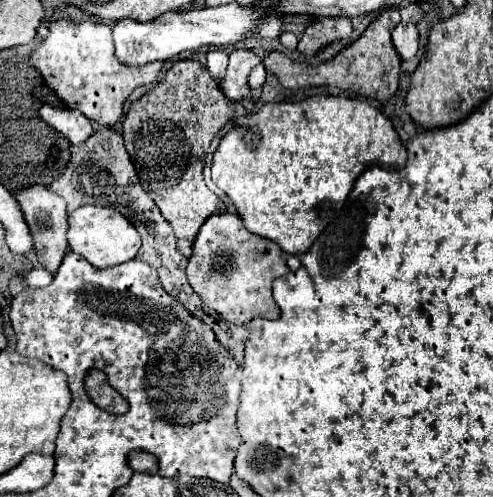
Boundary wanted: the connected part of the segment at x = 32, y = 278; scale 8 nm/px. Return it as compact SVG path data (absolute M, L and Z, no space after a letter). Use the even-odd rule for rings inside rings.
M34 268L34 270L26 272L24 278L26 278L28 286L32 286L32 288L36 288L36 286L38 286L38 288L40 288L40 286L48 286L48 284L52 282L52 274L50 274L46 268Z

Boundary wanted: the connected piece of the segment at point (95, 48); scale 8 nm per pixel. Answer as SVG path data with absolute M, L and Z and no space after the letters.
M56 20L47 24L49 29L46 40L40 44L38 50L30 54L30 64L42 74L44 84L62 100L62 104L68 110L80 110L92 124L96 126L114 126L122 118L122 104L128 100L128 96L144 86L156 82L160 76L164 62L150 62L144 68L138 66L126 66L122 64L114 54L114 42L110 26L98 20L82 20L77 23L71 20Z

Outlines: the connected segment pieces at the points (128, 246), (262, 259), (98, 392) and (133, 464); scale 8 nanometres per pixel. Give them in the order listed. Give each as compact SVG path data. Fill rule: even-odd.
M82 206L68 214L68 246L74 254L86 258L96 268L112 268L134 260L140 248L140 234L116 210L104 206Z
M212 214L200 228L186 266L186 280L202 302L222 320L244 326L258 316L268 320L280 318L272 298L272 282L288 274L284 252L276 242L248 232L238 214Z
M90 370L86 376L86 392L90 396L90 400L110 412L110 414L124 414L124 410L128 410L128 402L120 396L120 392L116 392L108 380L106 374L100 370Z
M134 450L128 456L128 464L134 472L144 472L144 474L158 474L158 460L150 452Z

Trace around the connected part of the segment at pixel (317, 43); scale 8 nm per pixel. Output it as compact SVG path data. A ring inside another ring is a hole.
M320 18L312 26L306 28L298 42L298 50L306 56L312 56L322 46L330 44L332 40L346 38L352 32L352 22L348 18Z

